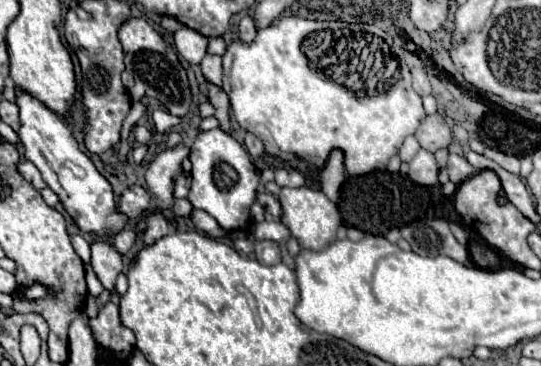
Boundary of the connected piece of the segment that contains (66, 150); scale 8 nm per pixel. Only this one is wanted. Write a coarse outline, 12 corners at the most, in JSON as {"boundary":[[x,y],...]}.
{"boundary":[[16,88],[26,158],[82,232],[126,224],[110,182],[46,104]]}

